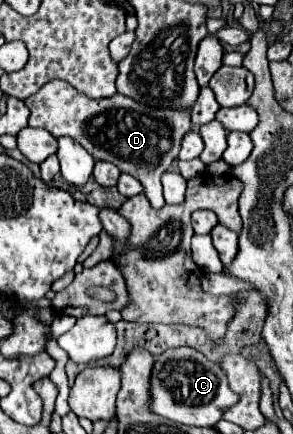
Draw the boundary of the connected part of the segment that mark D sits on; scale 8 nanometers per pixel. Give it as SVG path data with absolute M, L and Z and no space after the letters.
M61 79L43 85L35 95L25 99L25 105L31 111L31 127L45 127L53 137L69 135L97 161L109 161L123 173L133 175L143 185L143 195L153 209L165 205L161 195L161 175L169 169L171 161L177 159L181 139L191 129L187 111L153 109L119 93L107 99L89 99Z

